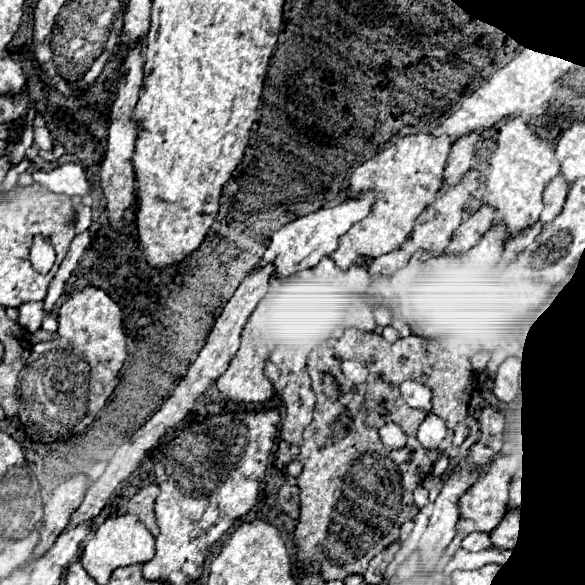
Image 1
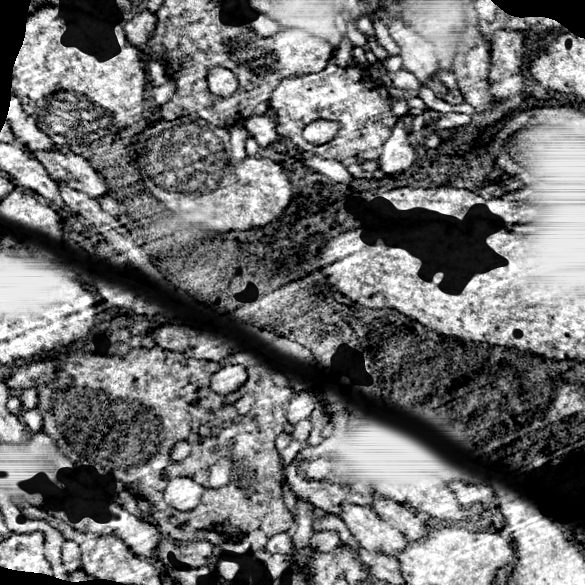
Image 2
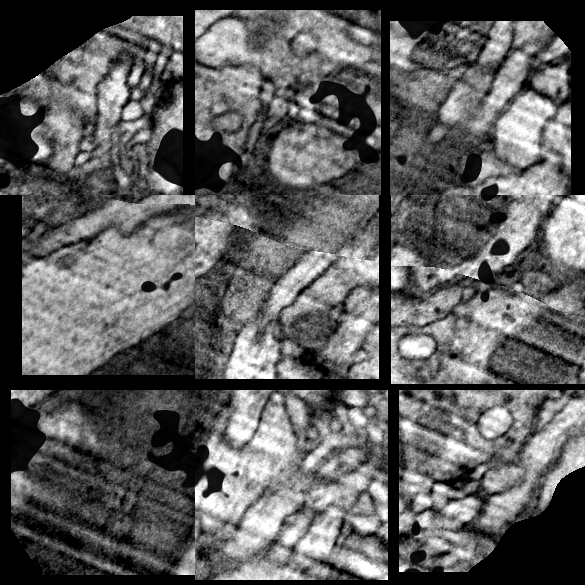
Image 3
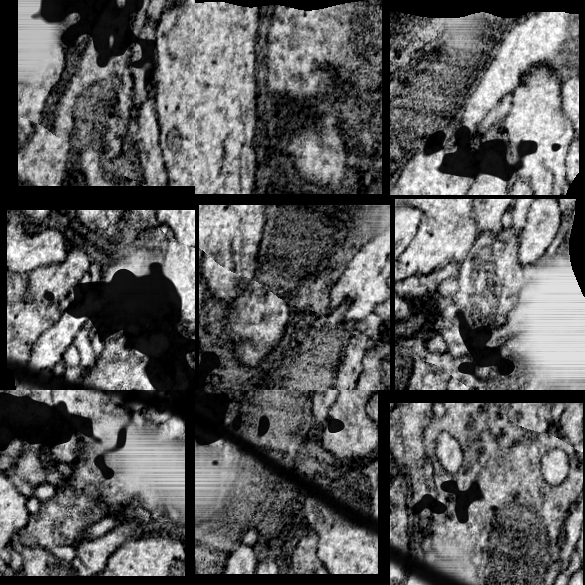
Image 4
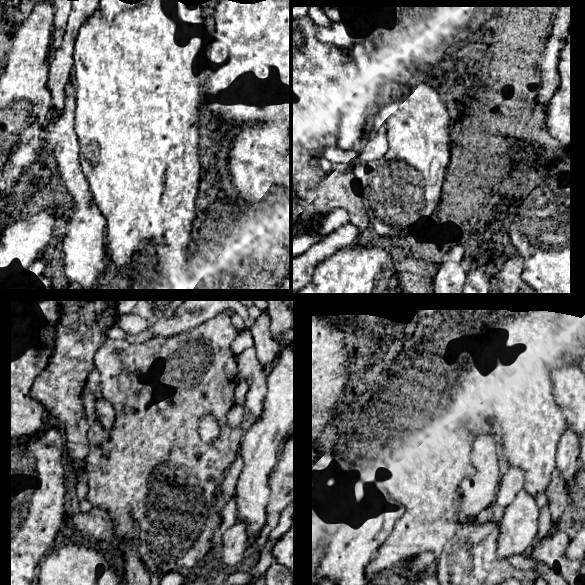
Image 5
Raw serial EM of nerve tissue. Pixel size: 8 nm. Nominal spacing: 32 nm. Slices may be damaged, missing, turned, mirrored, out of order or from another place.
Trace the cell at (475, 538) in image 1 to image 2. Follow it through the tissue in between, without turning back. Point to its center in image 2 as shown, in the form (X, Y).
(70, 558)

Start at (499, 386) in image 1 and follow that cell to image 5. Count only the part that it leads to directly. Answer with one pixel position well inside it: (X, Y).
(267, 349)

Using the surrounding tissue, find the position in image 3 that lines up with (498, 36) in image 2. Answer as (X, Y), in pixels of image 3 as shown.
(32, 100)

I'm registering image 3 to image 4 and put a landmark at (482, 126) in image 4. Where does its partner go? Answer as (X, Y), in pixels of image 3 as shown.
(199, 562)

